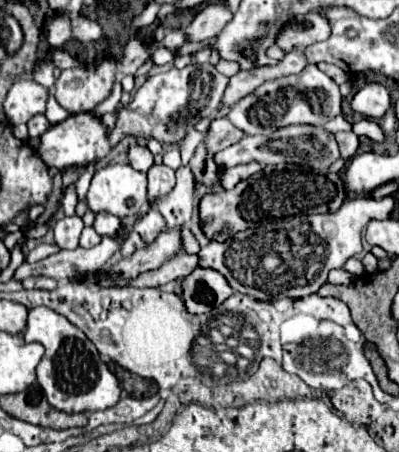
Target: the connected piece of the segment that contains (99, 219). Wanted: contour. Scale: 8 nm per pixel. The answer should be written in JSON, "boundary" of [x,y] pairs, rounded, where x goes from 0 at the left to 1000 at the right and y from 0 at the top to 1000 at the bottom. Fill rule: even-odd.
{"boundary":[[[251,467],[251,471],[241,471],[241,485],[236,485],[231,502],[246,511],[246,520],[286,520],[301,502],[301,485],[291,476]]]}

